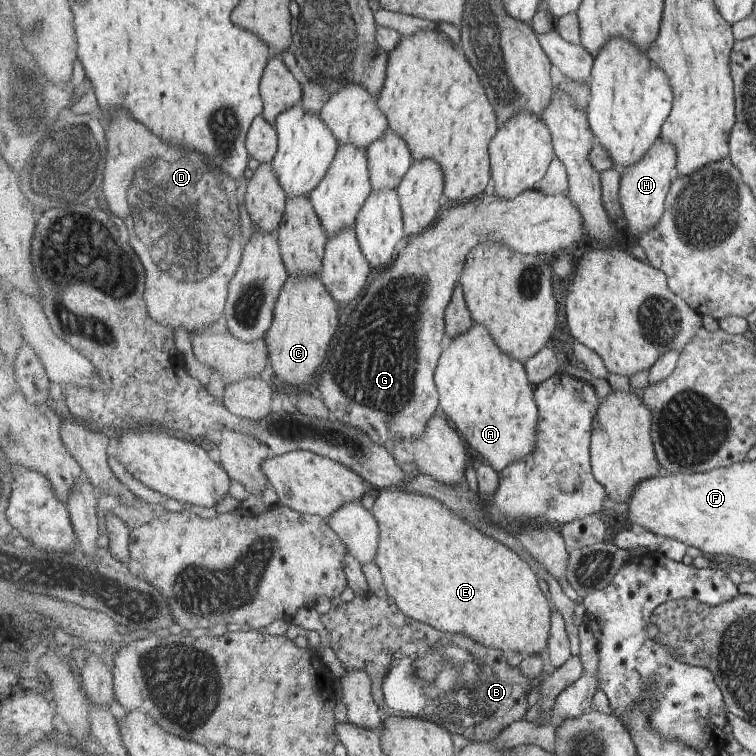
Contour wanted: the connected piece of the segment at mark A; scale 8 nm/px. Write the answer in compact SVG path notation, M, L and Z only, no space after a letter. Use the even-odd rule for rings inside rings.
M474 321L472 327L452 339L440 359L434 379L439 387L440 410L450 420L473 450L476 450L498 473L511 463L524 459L535 448L541 419L538 402L525 365L499 348L489 329Z

